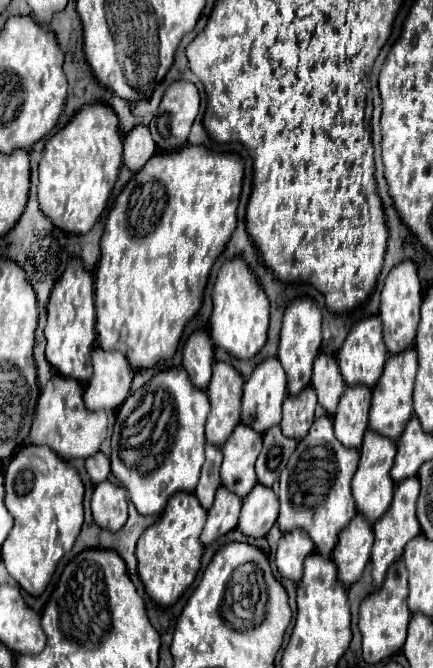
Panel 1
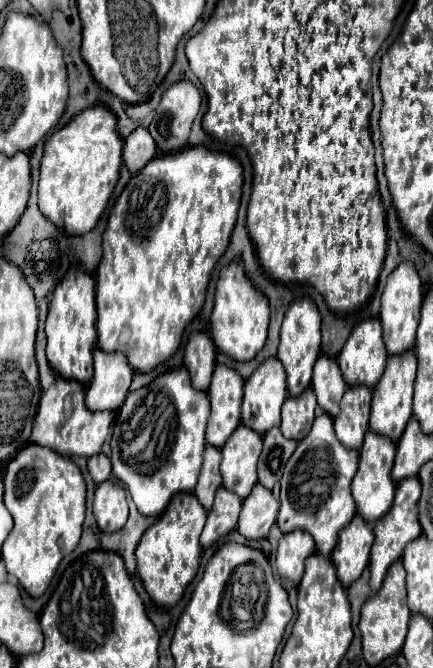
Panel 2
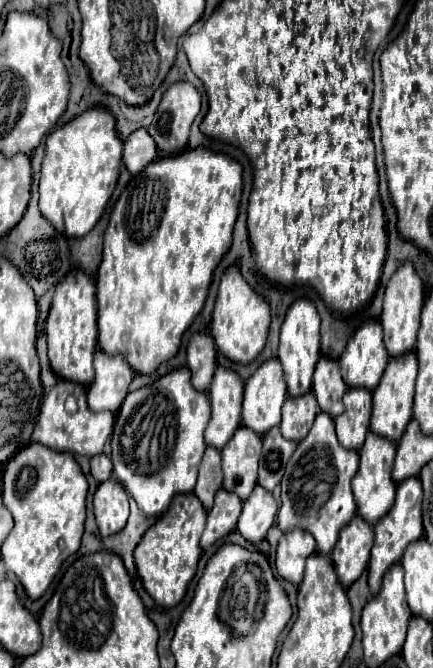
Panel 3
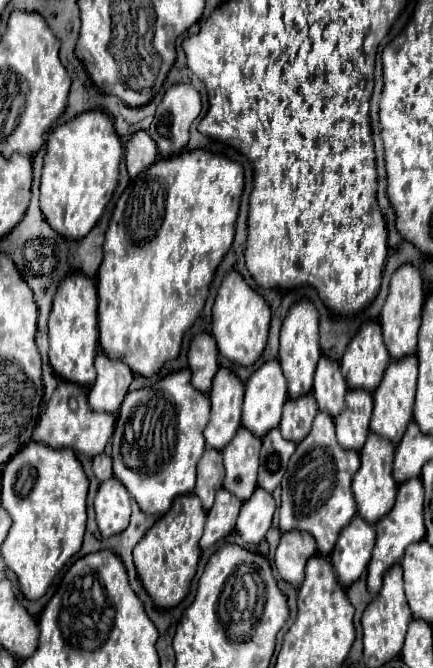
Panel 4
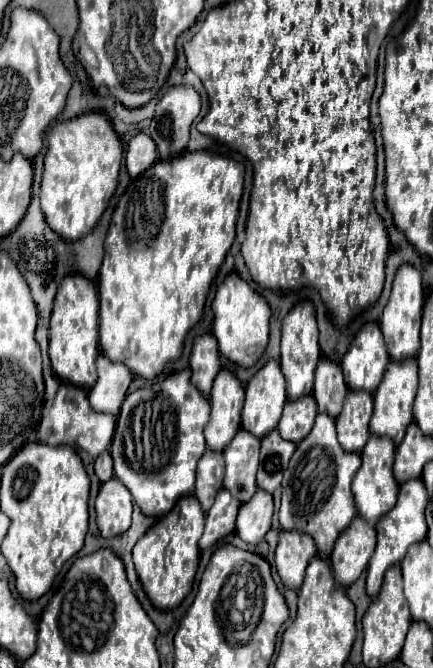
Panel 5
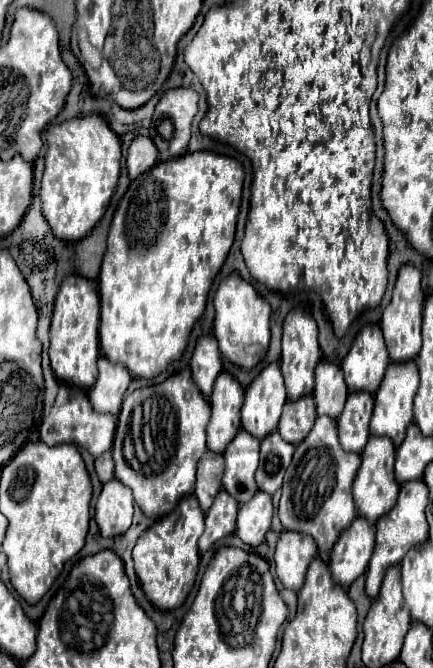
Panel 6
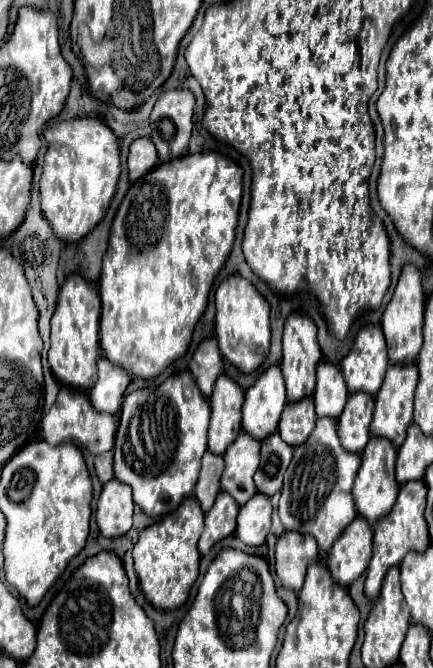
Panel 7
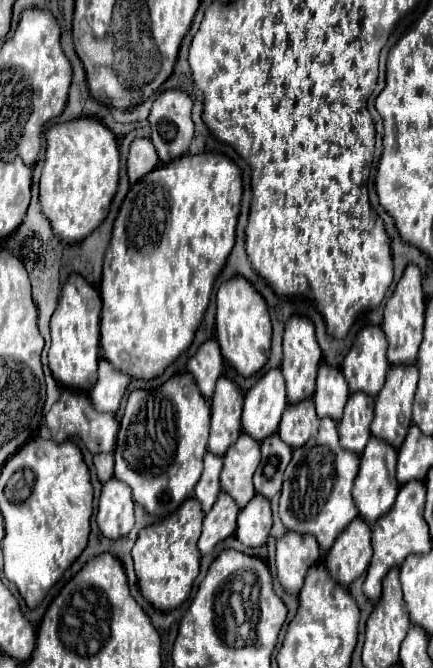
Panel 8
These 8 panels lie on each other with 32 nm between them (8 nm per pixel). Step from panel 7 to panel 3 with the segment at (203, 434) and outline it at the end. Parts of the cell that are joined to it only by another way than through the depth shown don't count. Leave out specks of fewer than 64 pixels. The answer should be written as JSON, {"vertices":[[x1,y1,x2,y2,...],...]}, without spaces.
{"vertices":[[174,370,152,386,138,390,140,404,130,404,130,394,122,402,114,434,112,462,114,476,148,516,162,516,176,494,194,490,198,464,206,450,204,428,210,420,210,400,190,384,190,370]]}

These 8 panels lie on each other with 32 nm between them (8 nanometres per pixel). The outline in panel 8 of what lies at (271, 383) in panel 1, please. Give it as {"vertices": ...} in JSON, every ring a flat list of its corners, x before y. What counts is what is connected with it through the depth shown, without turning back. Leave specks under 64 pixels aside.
{"vertices":[[278,368,266,372,254,388,246,392,244,412,242,412,242,428,248,436,262,442,266,436,278,430,280,418,286,402,284,378]]}

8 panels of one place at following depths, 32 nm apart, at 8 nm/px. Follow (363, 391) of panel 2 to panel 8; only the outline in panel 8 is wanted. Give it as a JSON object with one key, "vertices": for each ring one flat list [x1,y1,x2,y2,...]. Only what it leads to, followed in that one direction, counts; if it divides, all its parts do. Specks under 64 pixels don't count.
{"vertices":[[364,392,350,394,344,416,338,422,340,444,344,450,362,454,362,448,366,448,366,442,370,438,372,418,374,418,374,398,366,396]]}

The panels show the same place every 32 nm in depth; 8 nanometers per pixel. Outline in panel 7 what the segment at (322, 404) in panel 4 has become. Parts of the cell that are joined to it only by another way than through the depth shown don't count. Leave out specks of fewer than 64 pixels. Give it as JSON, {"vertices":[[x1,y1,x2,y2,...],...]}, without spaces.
{"vertices":[[322,362,318,366,316,392,314,392,314,404,316,404,318,418,328,416,328,418,338,420,346,400,348,400,348,388,346,388,342,370,338,366]]}

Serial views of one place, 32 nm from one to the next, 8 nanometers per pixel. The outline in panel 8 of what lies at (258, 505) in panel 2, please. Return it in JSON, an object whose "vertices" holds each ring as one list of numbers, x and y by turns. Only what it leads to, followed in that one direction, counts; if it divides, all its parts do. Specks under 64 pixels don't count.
{"vertices":[[256,494,244,510,238,514,238,528,236,528,236,538,250,548,258,548,266,544,266,538,272,528,272,512,270,512,270,502,262,496]]}

